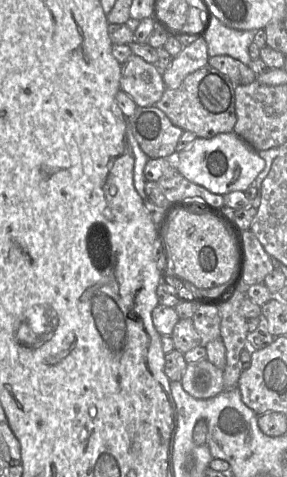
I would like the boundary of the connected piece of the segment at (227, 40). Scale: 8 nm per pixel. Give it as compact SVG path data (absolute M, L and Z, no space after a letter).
M211 16L209 29L204 37L208 45L209 58L228 55L249 66L249 46L254 42L258 30L237 30L224 25L217 17Z

